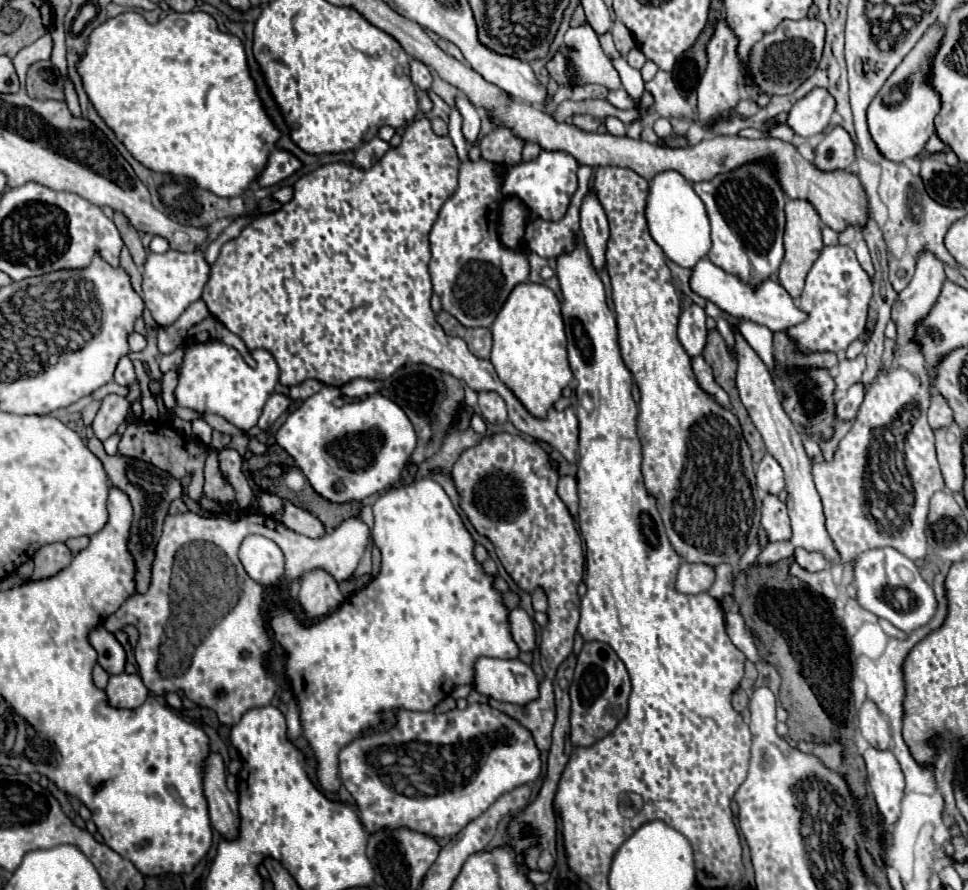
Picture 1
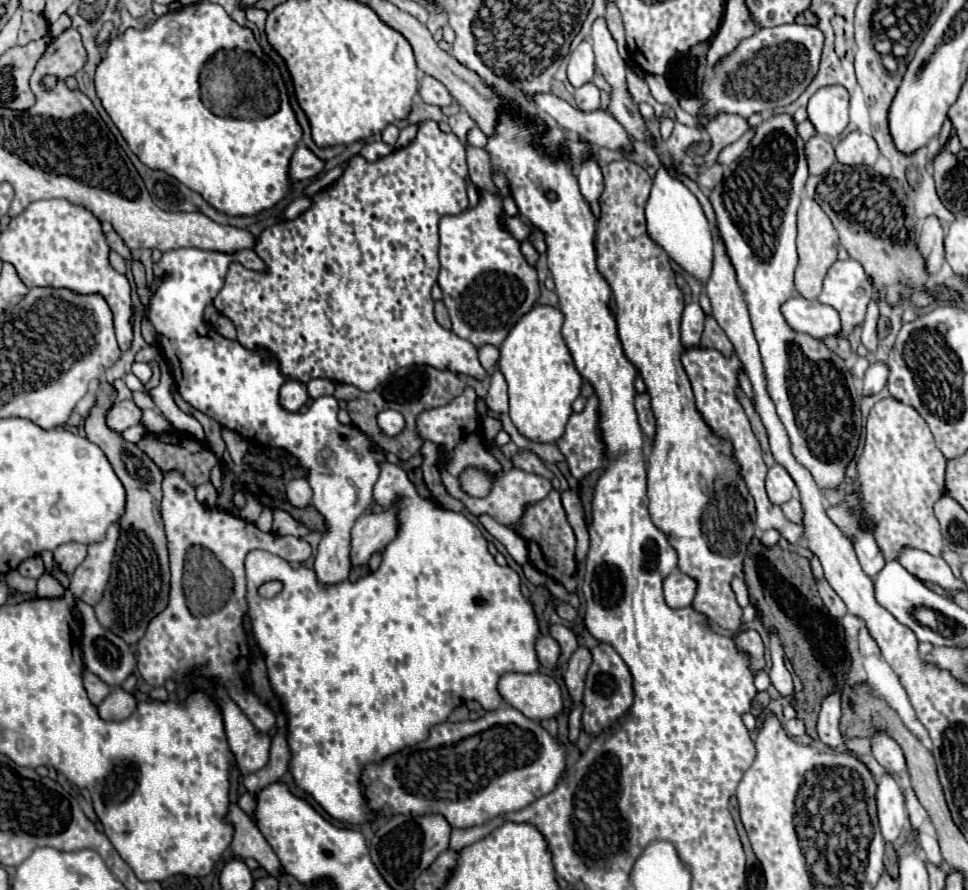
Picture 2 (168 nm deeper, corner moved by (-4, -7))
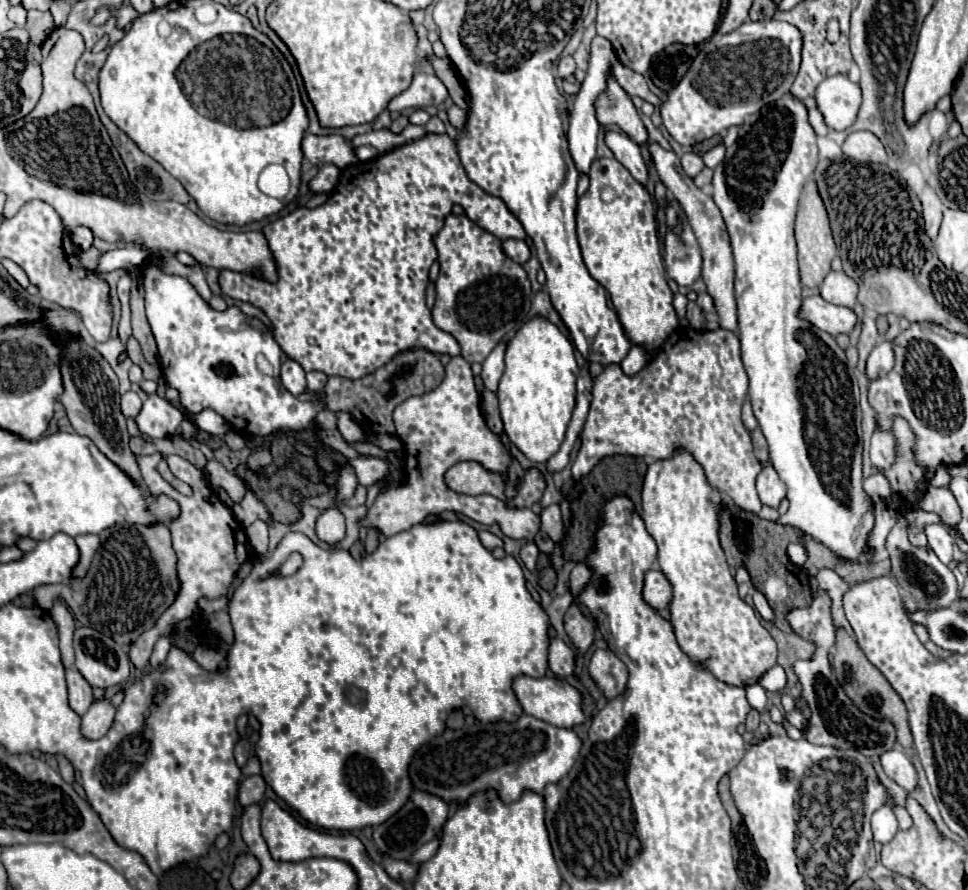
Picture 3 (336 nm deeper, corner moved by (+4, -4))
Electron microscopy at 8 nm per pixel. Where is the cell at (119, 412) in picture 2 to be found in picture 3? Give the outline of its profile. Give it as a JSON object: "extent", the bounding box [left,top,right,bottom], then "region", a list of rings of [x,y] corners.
{"extent":[122,392,142,418],"region":[[[126,392],[124,396],[122,396],[122,412],[124,412],[124,416],[126,418],[136,418],[138,416],[138,412],[142,410],[142,400],[140,400],[140,396],[136,394],[136,392]]]}

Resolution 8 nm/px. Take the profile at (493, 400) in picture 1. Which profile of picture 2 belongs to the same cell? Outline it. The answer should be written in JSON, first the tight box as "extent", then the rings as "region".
{"extent":[486,371,508,415],"region":[[[496,371],[492,375],[490,381],[490,389],[488,389],[488,397],[486,397],[486,405],[490,411],[506,415],[508,413],[508,393],[506,393],[506,381],[502,377],[500,371]]]}

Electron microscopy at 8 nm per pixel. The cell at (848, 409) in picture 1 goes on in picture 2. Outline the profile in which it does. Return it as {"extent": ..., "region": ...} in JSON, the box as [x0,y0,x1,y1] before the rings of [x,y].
{"extent":[862,363,888,397],"region":[[[872,363],[864,375],[864,385],[862,385],[862,397],[864,395],[874,395],[886,385],[888,379],[888,367],[886,363]]]}

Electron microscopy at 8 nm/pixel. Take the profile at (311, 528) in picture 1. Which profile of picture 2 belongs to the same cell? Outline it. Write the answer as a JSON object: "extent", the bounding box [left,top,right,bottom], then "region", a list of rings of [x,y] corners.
{"extent":[272,509,310,537],"region":[[[282,509],[274,511],[274,525],[272,525],[272,533],[276,535],[294,535],[294,537],[304,537],[310,533],[308,527],[302,527],[302,523],[294,523],[294,517],[288,515]]]}

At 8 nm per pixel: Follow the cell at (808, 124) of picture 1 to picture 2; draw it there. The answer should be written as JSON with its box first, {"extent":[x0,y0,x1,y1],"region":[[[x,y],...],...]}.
{"extent":[806,85,848,137],"region":[[[840,85],[822,87],[810,97],[806,111],[818,135],[838,137],[848,125],[848,91]]]}

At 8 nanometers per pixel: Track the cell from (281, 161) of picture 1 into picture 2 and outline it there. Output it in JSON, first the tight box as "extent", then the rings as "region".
{"extent":[290,143,324,181],"region":[[[300,143],[290,159],[290,179],[292,181],[312,179],[322,171],[322,167],[324,167],[324,161],[320,161],[310,149],[306,149]]]}

